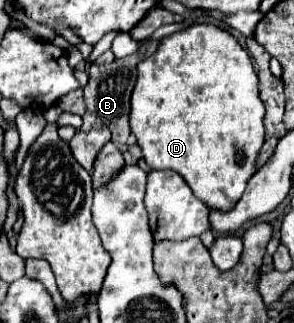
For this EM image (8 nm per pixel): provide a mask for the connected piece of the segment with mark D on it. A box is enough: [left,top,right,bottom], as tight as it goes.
[131,24,265,212]

